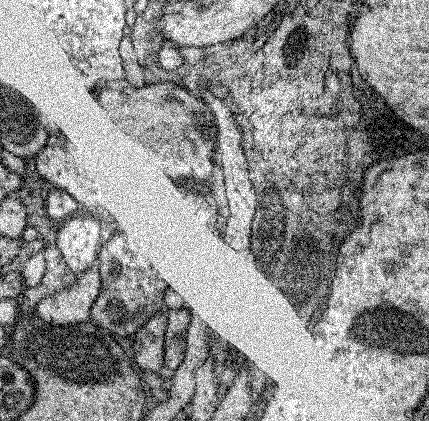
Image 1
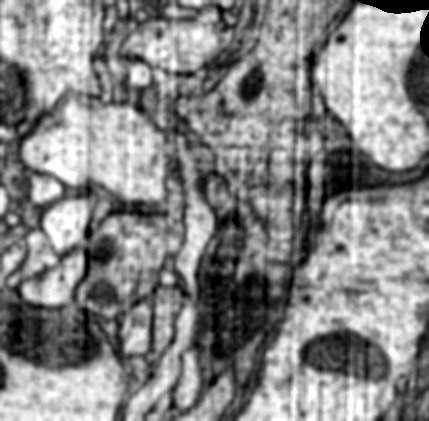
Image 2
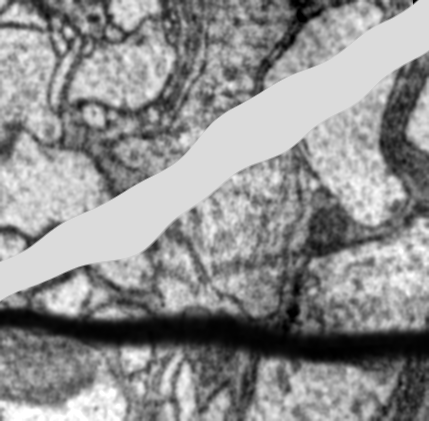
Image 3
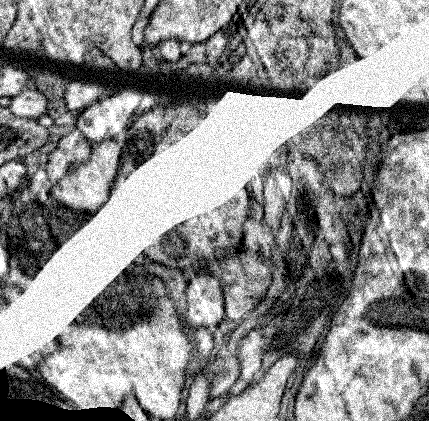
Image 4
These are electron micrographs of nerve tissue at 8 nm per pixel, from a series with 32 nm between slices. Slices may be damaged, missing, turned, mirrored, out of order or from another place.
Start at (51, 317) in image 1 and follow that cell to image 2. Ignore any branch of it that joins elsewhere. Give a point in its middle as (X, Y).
(55, 290)

